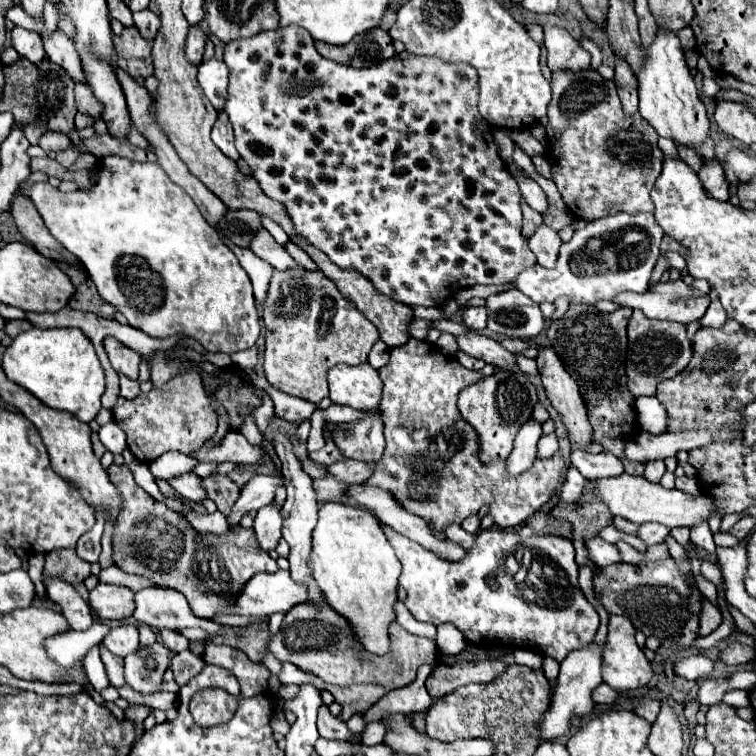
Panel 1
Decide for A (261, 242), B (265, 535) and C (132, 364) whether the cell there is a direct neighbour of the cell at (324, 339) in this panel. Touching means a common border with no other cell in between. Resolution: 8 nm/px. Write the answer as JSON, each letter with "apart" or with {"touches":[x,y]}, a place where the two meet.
{"A":{"touches":[287,270]},"B":"apart","C":"apart"}

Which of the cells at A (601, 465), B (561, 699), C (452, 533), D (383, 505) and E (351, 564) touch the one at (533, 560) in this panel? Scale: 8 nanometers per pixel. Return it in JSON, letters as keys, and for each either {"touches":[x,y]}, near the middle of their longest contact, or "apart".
{"A":"apart","B":{"touches":[574,650]},"C":{"touches":[473,543]},"D":{"touches":[423,545]},"E":{"touches":[394,552]}}

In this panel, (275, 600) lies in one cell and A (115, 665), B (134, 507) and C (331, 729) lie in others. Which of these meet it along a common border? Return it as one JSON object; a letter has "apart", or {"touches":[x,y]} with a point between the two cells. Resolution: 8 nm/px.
{"A":"apart","B":{"touches":[247,582]},"C":"apart"}

